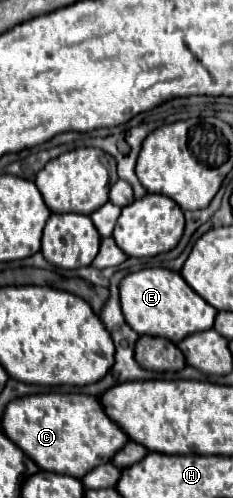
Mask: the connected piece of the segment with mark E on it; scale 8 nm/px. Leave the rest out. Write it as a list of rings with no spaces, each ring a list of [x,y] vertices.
[[[163,267],[141,269],[125,275],[119,285],[119,301],[123,317],[135,333],[165,337],[173,343],[179,343],[197,331],[211,329],[217,313],[207,301],[201,301],[201,297],[185,283],[179,273]]]

